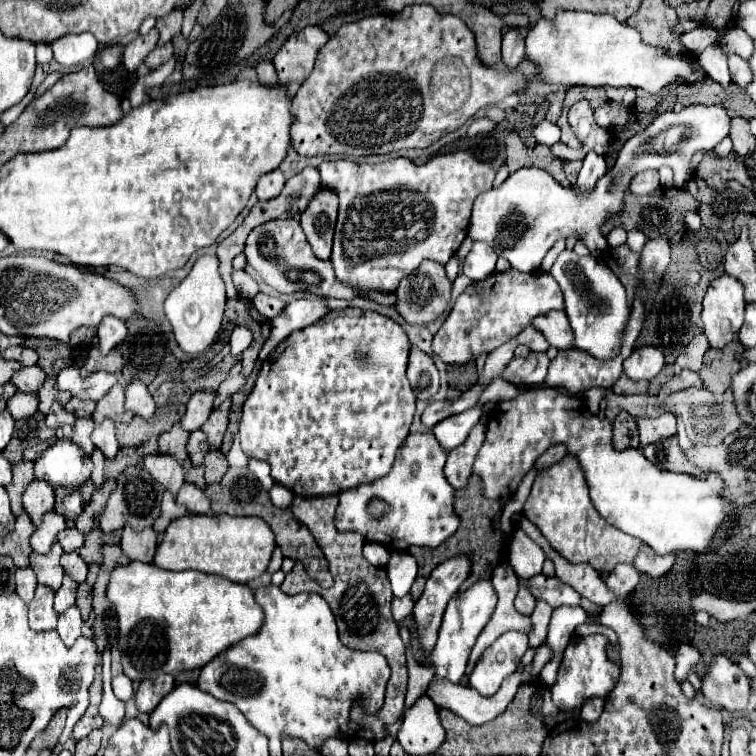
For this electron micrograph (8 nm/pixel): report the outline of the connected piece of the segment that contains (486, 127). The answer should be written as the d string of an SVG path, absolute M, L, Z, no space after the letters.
M479 117L479 119L475 119L475 121L469 125L467 135L469 135L469 137L475 137L475 135L479 135L479 133L489 133L489 131L493 131L493 127L495 127L495 123L493 123L489 117Z

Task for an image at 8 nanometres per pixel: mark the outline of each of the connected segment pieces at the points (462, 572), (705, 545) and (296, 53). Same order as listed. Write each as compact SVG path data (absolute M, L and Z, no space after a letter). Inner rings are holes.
M455 555L433 569L423 589L423 595L415 603L413 619L419 627L423 651L431 651L437 641L447 601L459 591L461 583L471 575L471 559L467 555Z
M553 387L525 389L515 399L497 403L495 409L491 411L489 423L487 423L487 435L473 465L473 473L479 475L481 479L483 497L503 499L503 501L511 499L521 479L535 465L539 455L543 455L555 443L565 443L569 453L573 453L579 459L581 469L587 477L587 485L591 487L589 489L591 501L595 509L601 513L601 517L613 527L641 539L659 555L669 555L677 551L705 553L713 545L715 537L725 525L727 525L727 531L737 527L735 507L725 497L725 483L721 475L709 473L709 477L697 479L687 473L675 473L675 471L653 467L653 463L639 449L615 451L611 441L611 423L607 419L599 419L597 415L589 413L585 399L571 393L563 393Z
M305 27L293 33L273 59L279 85L287 87L293 81L303 83L315 67L319 49L325 47L327 41L329 35L321 27Z

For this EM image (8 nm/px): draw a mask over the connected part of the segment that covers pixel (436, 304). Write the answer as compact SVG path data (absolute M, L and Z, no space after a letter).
M425 261L417 267L417 271L413 271L413 275L407 275L401 281L399 289L395 291L395 295L397 295L395 309L407 323L427 327L429 323L437 321L445 313L445 309L451 301L451 287L453 287L453 283L447 279L443 265L435 263L435 261Z

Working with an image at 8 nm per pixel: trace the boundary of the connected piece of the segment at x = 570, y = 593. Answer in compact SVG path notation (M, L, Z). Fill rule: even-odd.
M543 573L527 579L525 587L531 591L533 597L547 601L553 609L557 609L561 605L571 605L571 607L581 605L581 599L583 599L573 587L561 583L555 577L545 577Z

